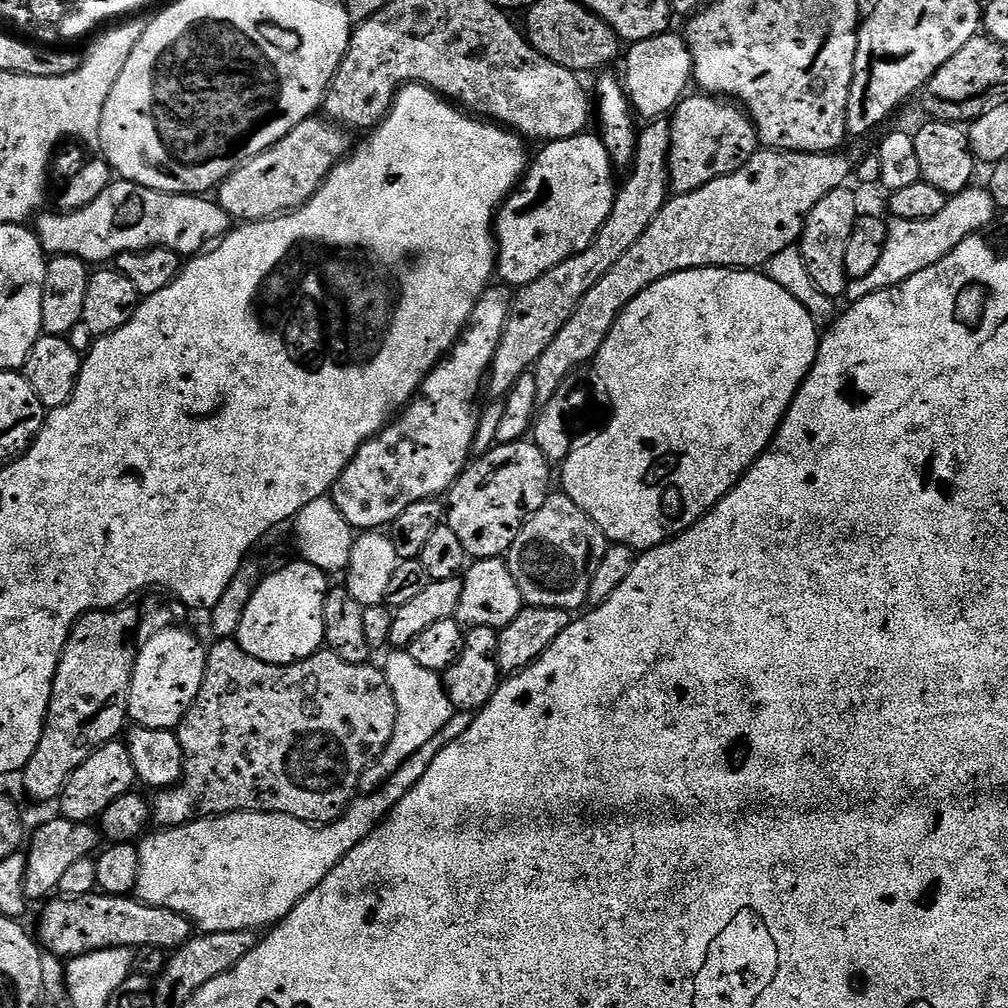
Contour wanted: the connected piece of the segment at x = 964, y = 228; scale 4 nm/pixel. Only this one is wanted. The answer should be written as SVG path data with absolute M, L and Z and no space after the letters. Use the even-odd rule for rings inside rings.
M970 186L951 197L946 202L946 207L934 218L922 218L922 222L889 219L882 258L874 265L874 270L866 274L866 278L849 283L847 299L855 302L875 292L898 286L906 282L906 278L914 278L914 274L934 266L934 262L942 262L942 258L946 258L946 254L950 254L954 246L966 242L966 238L981 235L985 231L983 228L991 229L992 219L998 215L996 203L987 187L976 187Z

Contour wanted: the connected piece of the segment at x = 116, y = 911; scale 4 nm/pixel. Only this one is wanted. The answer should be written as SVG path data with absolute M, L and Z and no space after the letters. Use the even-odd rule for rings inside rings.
M93 894L90 896L74 896L71 898L52 898L43 905L44 913L40 916L40 936L38 932L38 940L42 945L44 952L53 952L55 956L61 958L71 958L74 956L85 956L91 952L97 952L98 950L106 950L107 948L126 948L129 950L139 950L141 948L162 948L165 952L171 954L176 949L181 948L187 940L192 939L194 935L194 925L187 916L178 914L174 910L169 908L159 908L153 904L145 904L143 900L137 898L135 895L129 894L127 896L110 896L107 894Z

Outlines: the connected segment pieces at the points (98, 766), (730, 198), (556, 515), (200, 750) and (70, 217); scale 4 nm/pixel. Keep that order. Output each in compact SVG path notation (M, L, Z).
M114 739L90 754L90 758L86 758L86 762L82 762L82 766L70 774L70 782L66 782L58 801L59 815L75 824L92 824L99 821L100 815L114 802L118 802L122 794L133 791L136 783L134 762L130 762L127 743Z
M757 150L754 158L742 166L742 170L726 174L722 178L714 178L714 182L706 182L698 190L681 196L673 195L662 206L658 218L650 222L646 234L626 250L625 256L617 262L598 282L598 286L590 289L590 294L578 302L578 310L570 314L570 322L558 330L558 338L546 346L546 354L538 358L534 369L534 382L538 382L538 405L543 406L554 397L555 391L562 385L568 375L577 371L579 364L595 361L602 342L606 342L606 334L619 318L621 310L630 306L630 302L642 290L646 290L656 280L666 278L675 272L685 272L691 268L738 268L756 270L767 265L768 261L788 247L795 245L800 239L806 218L830 190L838 190L849 183L854 172L854 160L843 156L843 151L834 152L778 152L775 150Z
M552 494L524 523L524 529L518 538L514 538L512 548L506 553L506 563L510 574L514 574L514 582L518 582L525 605L577 610L588 604L590 578L594 578L594 570L598 570L598 562L602 562L602 554L606 554L609 543L604 531L569 496Z
M216 642L213 648L207 649L208 665L202 686L198 690L198 698L190 706L180 723L178 735L182 754L184 755L184 776L173 788L159 789L151 797L152 818L155 827L160 830L180 828L201 818L227 816L230 812L273 812L286 814L290 818L305 820L308 824L323 826L340 819L344 809L356 799L360 792L360 779L371 764L379 759L386 750L390 738L394 734L394 726L398 718L398 706L394 702L394 690L390 690L390 682L383 671L374 666L375 663L351 664L330 650L315 652L310 658L299 660L293 664L267 664L250 654L246 654L238 646L223 648L223 643Z
M117 179L106 190L102 190L102 194L98 194L98 198L90 202L90 206L82 206L73 212L55 210L56 212L45 211L37 215L34 231L45 253L52 256L73 256L89 266L104 266L115 261L117 256L127 252L145 252L148 248L169 248L180 253L181 257L188 258L207 249L229 231L229 216L221 210L215 199L208 199L212 198L205 198L200 194L159 192L129 180Z

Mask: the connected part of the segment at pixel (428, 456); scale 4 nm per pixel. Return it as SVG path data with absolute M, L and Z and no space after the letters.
M490 286L485 290L478 306L474 306L474 314L464 327L464 335L452 347L452 351L437 364L436 369L420 384L420 391L404 405L402 411L384 429L367 440L356 451L354 458L346 466L346 470L338 478L331 490L330 498L338 510L342 510L342 518L350 522L354 530L387 529L406 510L406 506L414 506L414 502L435 500L443 497L455 484L461 472L468 467L474 442L478 417L476 395L485 383L488 370L492 367L492 359L500 345L504 327L510 314L513 293L507 287Z

